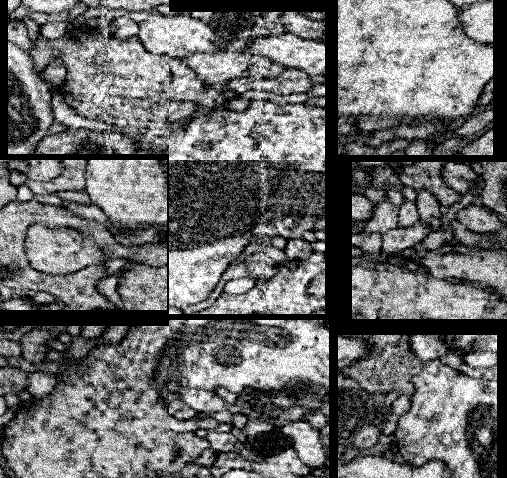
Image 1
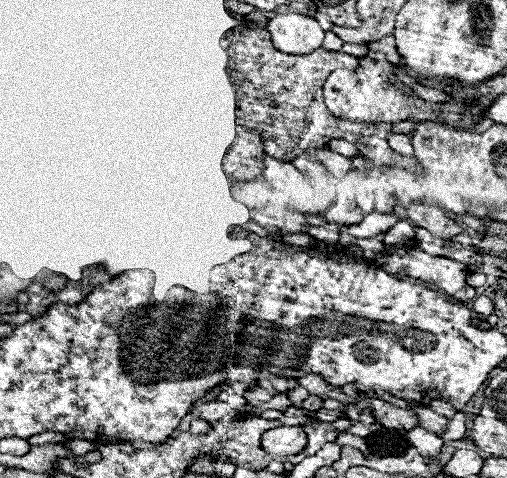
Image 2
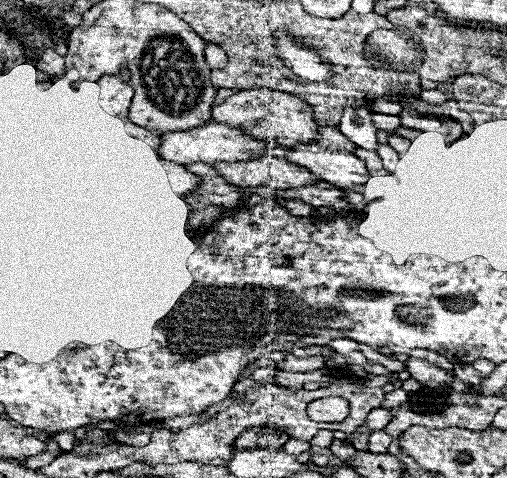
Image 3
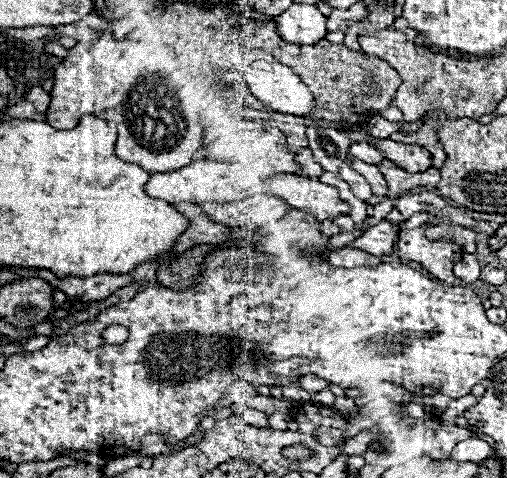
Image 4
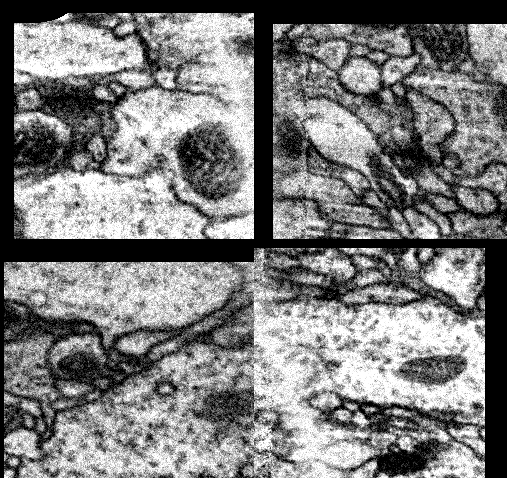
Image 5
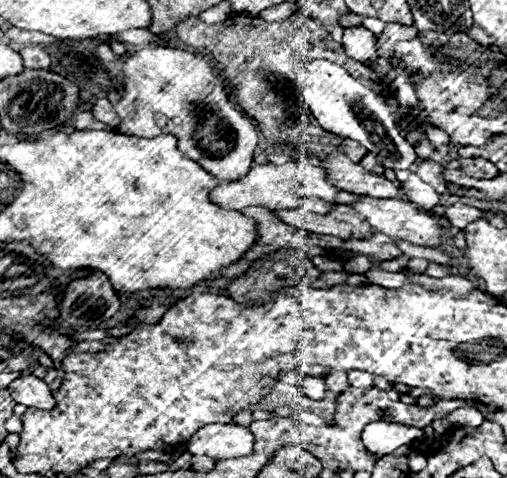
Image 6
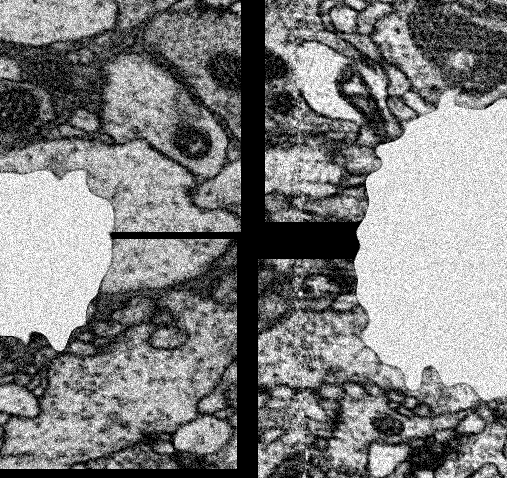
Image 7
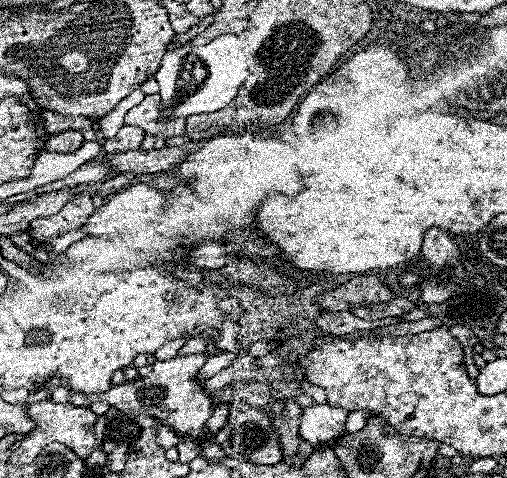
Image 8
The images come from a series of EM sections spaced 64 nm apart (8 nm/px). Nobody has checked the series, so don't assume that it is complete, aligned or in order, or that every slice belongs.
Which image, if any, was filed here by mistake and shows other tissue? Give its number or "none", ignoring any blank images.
none

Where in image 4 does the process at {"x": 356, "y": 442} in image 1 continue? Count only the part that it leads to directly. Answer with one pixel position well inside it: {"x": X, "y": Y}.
{"x": 40, "y": 99}

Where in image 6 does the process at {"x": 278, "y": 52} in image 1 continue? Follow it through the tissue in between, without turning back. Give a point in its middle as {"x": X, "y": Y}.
{"x": 394, "y": 218}

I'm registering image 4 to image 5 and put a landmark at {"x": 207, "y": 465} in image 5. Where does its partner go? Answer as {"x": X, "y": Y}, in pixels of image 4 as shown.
{"x": 155, "y": 412}

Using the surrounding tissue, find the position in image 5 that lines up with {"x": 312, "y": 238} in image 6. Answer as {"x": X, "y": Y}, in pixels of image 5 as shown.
{"x": 273, "y": 257}

